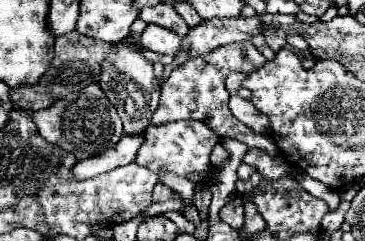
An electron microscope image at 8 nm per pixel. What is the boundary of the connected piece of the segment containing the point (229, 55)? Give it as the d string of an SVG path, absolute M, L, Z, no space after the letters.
M251 41L243 43L233 43L233 45L223 45L221 49L215 49L213 53L199 57L199 59L189 59L183 65L175 67L169 75L169 79L161 85L161 101L157 111L153 113L153 125L159 123L169 123L177 119L197 119L205 121L219 137L231 137L237 141L243 141L247 147L259 147L267 151L269 155L279 155L279 149L271 137L257 135L249 127L245 127L241 121L237 121L229 113L229 91L225 87L225 79L231 71L257 71L261 65L265 65L267 59L255 49Z

